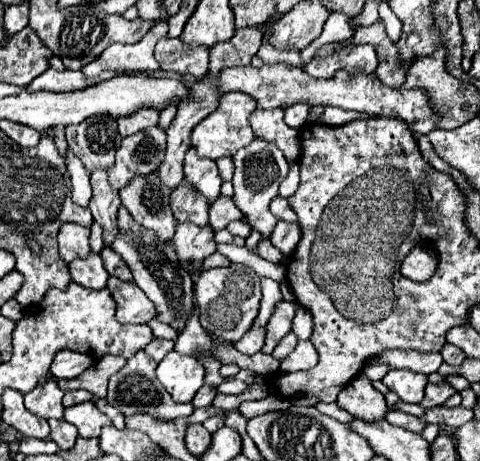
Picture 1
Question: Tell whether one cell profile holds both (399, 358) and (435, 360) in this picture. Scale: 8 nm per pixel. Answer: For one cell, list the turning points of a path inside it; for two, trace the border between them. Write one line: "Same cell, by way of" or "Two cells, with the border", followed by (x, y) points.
Same cell, by way of (417, 362)

